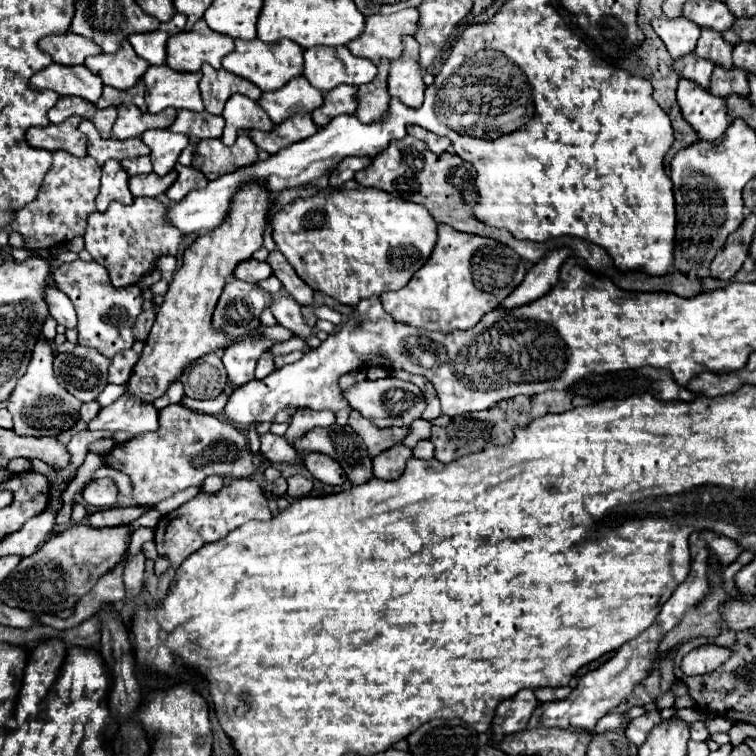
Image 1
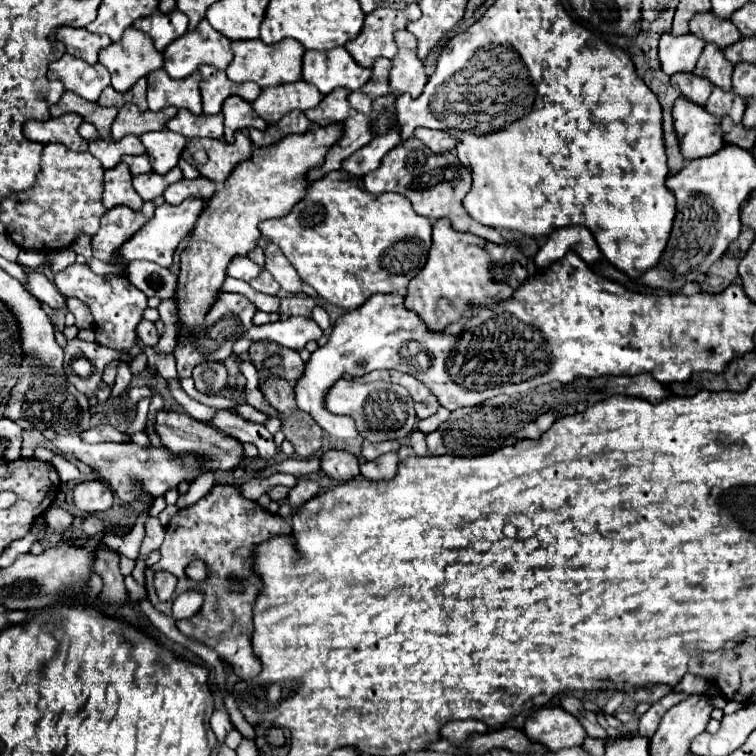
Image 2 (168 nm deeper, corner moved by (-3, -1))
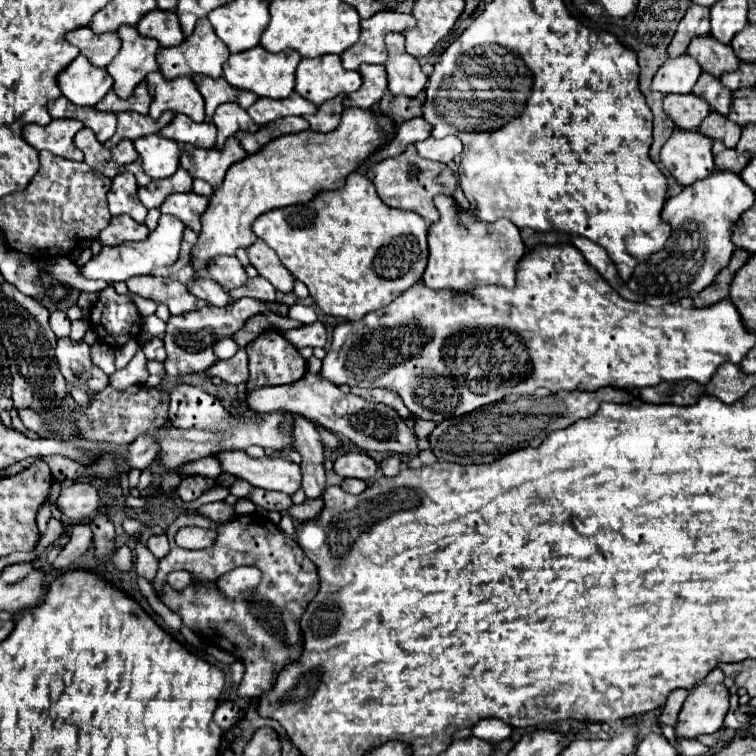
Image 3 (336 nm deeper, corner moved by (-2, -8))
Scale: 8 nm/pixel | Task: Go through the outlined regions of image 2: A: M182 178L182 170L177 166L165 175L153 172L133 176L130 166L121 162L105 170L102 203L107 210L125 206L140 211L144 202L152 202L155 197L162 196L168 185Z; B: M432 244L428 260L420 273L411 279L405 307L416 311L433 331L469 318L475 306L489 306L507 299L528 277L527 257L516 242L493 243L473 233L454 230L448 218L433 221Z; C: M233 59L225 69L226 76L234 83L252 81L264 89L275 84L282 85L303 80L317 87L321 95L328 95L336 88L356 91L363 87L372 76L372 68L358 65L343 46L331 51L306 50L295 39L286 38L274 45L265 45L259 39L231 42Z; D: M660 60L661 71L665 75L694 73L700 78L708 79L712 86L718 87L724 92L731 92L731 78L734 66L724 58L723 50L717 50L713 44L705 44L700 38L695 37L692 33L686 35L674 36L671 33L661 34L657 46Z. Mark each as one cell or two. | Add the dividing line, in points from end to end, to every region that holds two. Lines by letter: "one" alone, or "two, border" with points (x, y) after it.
A: two, border (133, 176), (133, 189), (144, 201)
B: one
C: two, border (307, 50), (301, 58), (301, 79)
D: two, border (705, 44), (697, 58), (693, 72)

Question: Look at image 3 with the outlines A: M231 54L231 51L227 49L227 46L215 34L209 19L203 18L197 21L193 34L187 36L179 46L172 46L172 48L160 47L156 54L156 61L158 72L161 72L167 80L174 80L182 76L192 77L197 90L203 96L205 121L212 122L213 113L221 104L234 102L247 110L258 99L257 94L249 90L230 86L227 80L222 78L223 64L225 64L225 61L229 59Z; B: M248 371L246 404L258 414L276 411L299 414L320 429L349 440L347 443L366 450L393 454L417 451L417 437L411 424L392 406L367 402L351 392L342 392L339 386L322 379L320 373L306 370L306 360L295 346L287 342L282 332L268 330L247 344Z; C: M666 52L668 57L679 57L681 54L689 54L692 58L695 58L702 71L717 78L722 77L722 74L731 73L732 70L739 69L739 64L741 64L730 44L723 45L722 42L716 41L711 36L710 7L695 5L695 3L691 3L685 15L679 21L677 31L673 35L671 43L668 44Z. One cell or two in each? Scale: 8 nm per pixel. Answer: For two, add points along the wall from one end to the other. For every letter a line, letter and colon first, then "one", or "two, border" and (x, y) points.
A: two, border (192, 77), (195, 74), (221, 77)
B: two, border (306, 370), (298, 380), (291, 383), (257, 387), (247, 391)
C: two, border (709, 33), (702, 36), (694, 36), (686, 47), (686, 52)

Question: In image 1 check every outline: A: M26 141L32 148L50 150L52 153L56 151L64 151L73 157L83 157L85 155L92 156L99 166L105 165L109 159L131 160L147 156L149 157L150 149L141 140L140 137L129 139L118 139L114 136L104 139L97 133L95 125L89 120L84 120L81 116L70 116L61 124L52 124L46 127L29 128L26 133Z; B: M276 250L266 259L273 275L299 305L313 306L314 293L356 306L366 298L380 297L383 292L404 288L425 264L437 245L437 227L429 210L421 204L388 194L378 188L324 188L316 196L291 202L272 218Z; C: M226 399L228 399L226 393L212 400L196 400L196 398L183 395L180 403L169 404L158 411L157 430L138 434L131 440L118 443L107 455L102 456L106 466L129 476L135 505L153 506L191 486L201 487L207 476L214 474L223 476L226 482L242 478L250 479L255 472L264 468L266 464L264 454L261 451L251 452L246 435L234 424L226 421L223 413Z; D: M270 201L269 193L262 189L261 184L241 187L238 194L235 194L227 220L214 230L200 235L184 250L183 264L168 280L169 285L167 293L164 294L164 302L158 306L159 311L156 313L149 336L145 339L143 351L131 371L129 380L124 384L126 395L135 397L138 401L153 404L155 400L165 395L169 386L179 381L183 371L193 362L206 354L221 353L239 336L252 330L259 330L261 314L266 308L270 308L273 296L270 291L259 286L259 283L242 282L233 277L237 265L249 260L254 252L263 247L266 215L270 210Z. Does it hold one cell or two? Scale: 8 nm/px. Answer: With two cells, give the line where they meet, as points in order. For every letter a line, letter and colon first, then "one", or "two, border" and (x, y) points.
A: two, border (83, 119), (77, 129), (86, 138), (85, 149), (87, 154)
B: two, border (276, 249), (280, 251), (294, 271), (315, 291)
C: two, border (180, 402), (182, 405), (195, 411), (224, 418)
D: two, border (233, 278), (223, 287), (212, 314), (212, 323), (227, 335), (230, 342)

